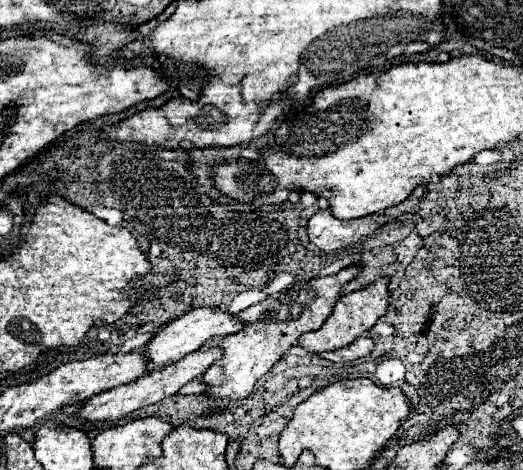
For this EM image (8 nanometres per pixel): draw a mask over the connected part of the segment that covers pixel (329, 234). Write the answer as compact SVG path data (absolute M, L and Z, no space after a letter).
M418 188L408 200L406 206L398 206L398 210L384 210L380 214L356 218L356 220L338 220L332 216L332 212L318 210L310 220L308 220L308 238L314 246L318 246L324 252L334 252L340 248L348 248L350 244L356 244L364 240L366 236L374 234L380 226L386 222L402 216L404 212L410 212L412 206L422 198L424 188Z

